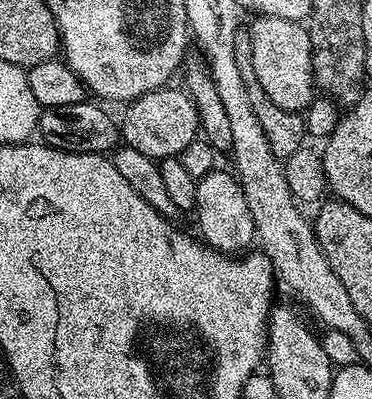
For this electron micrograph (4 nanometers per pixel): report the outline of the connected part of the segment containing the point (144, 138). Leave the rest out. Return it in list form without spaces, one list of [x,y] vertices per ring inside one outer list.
[[[162,88],[139,96],[124,107],[125,115],[119,118],[119,134],[124,145],[155,159],[175,158],[199,137],[197,105],[184,89]]]

